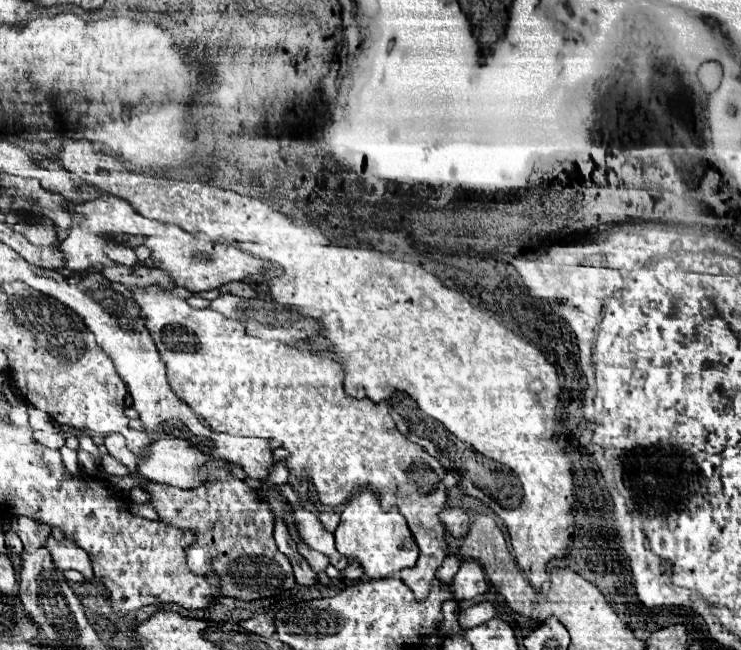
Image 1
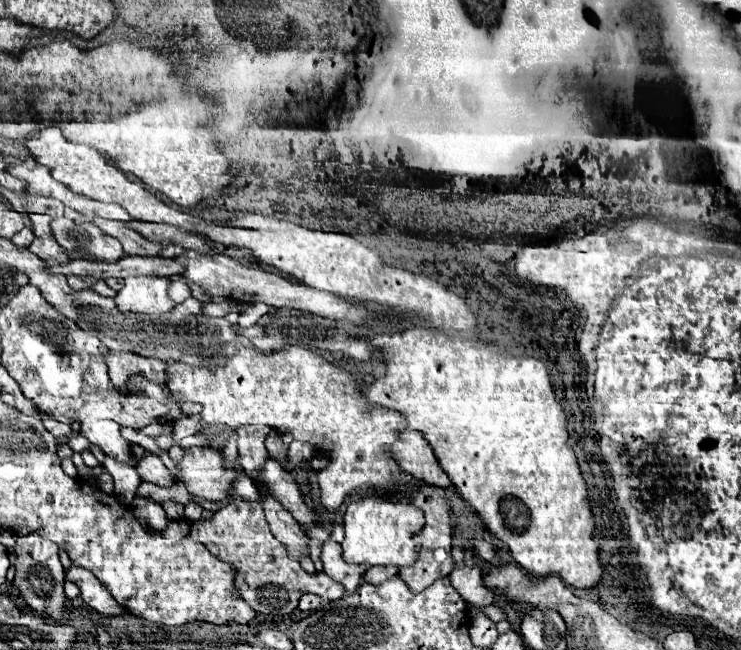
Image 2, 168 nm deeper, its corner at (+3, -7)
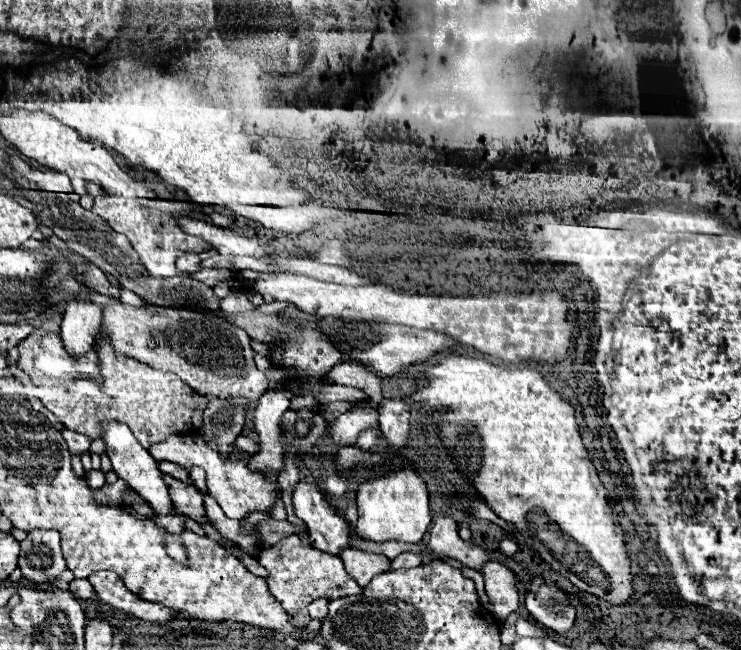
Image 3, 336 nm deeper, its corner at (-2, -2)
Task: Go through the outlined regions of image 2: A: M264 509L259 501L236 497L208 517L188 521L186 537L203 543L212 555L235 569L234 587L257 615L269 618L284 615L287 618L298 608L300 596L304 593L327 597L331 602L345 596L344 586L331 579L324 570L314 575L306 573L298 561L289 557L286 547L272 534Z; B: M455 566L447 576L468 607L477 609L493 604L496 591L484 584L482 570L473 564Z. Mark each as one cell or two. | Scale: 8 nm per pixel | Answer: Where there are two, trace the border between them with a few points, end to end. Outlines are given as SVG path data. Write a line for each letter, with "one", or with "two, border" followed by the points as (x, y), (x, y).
A: one
B: one

